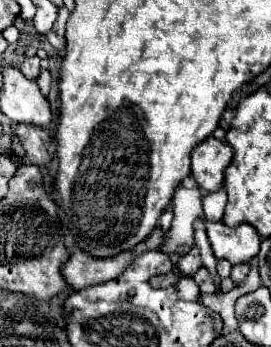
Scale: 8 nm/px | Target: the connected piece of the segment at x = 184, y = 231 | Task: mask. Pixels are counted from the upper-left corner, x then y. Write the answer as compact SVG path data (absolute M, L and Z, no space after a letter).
M178 185L178 189L174 191L174 197L172 197L172 209L174 209L174 219L172 219L172 227L164 233L164 243L160 247L160 251L168 257L172 255L186 255L192 247L194 247L194 223L196 221L202 221L204 219L204 211L202 211L202 193L198 187L184 187L184 185Z

